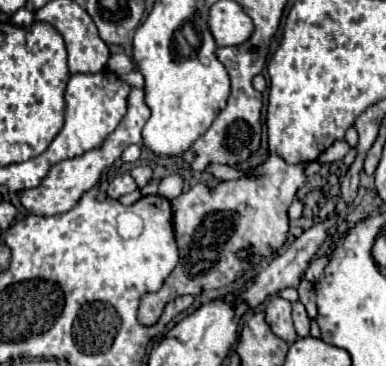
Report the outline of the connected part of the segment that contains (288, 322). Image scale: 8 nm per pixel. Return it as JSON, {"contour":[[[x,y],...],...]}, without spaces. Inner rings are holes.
{"contour":[[[280,296],[268,298],[266,310],[264,310],[266,312],[266,322],[268,322],[270,330],[278,338],[286,340],[288,344],[292,344],[298,338],[296,330],[294,330],[294,324],[292,324],[292,318],[290,318],[290,310],[292,310],[290,302],[284,300],[284,298],[280,298]]]}

